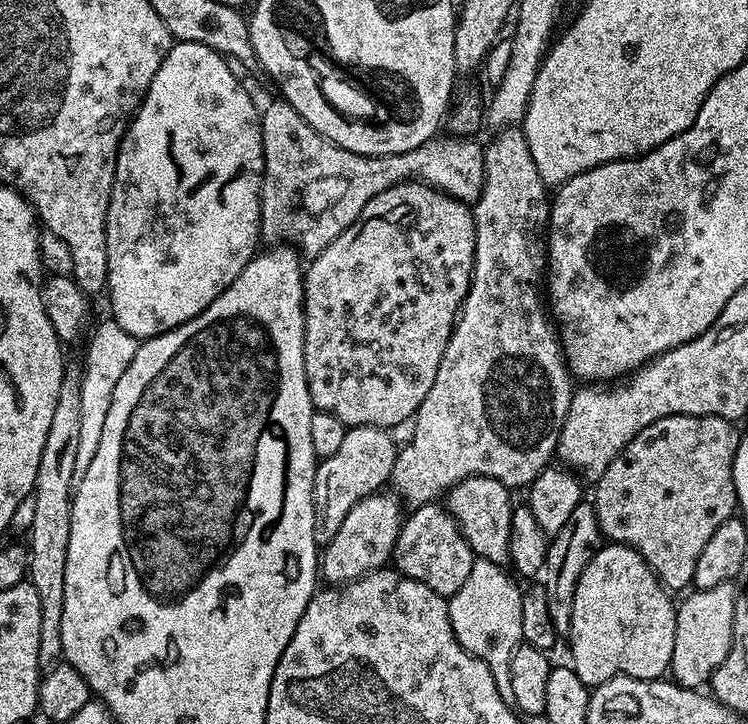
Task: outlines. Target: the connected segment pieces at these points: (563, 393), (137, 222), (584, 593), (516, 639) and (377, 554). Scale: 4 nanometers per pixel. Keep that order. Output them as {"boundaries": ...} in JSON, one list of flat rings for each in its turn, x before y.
{"boundaries":[[[509,126,507,128,501,128,495,133,496,137,493,138,489,144,486,144,484,148,484,189,482,194,478,198,478,202,472,208,472,217,474,218,474,226,476,227,476,249,474,250,474,266,472,267,472,281,468,287,468,293,464,299,464,305,460,307,460,314,456,318,456,325,452,328,450,334,450,342,446,342,446,350,442,354,442,362,438,362,438,374,434,374,434,386,430,386,430,394,426,394,426,398,422,402,422,406,417,410,414,417,414,423,412,428,412,441,408,445,401,447,396,454,396,461,394,462,394,470,392,471,392,479,390,481,390,488,393,493,409,509,421,508,423,504,433,503,437,498,443,497,447,493,449,488,453,488,455,484,462,484,464,481,469,480,471,476,489,476,491,480,496,481,497,485,503,486,509,490,515,490,515,488,523,489,525,486,531,484,534,478,538,478,538,474,543,468,549,467,550,461,556,456,556,443,560,437,560,431,562,426,566,422,566,414,570,410,570,402,572,401,572,394,574,391,574,377,571,372,568,371,568,361,564,359,564,349,560,347,560,338,557,329,554,327,553,321,550,319,549,313,546,311,546,304,540,301,540,275,545,275,546,269,550,264,550,252,546,247,546,237,550,232,550,192,544,183,544,179,538,174,538,166,534,166,534,158,530,158,530,146,526,146,526,138,524,137,524,129,520,126]],[[185,40,173,43,166,54,162,66,158,66,158,74,154,74,154,82,150,82,144,101,132,117,120,149,116,155,116,173,114,186,110,194,110,206,106,210,106,258,108,259,108,287,106,297,112,303,111,319,126,330,126,334,143,342,150,336,161,336,171,328,190,322,218,294,222,294,242,274,252,257,257,255,256,240,260,235,260,180,264,176,264,151,262,150,262,130,260,129,261,109,256,108,250,93,244,89,245,81,230,72,225,57,210,50,210,46,202,46,198,42]],[[605,543,603,547,597,551,592,557,591,562,586,566,586,570,582,570,582,578,578,578,576,589,574,590,574,614,572,615,572,631,570,639,572,639,572,660,570,667,576,671,578,678,582,678,582,682,589,686,600,685,608,679,615,676,632,676,635,679,659,680,672,667,672,655,674,654,674,630,676,629,676,610,677,605,672,604,669,589,661,584,660,579,650,570,650,566,641,558,638,552,633,548,628,548,625,544]],[[473,559,466,582,462,582,460,589,448,600,448,617,460,645,474,658,486,662,490,674,494,674,494,686,498,686,498,694,511,702,514,690,510,690,510,658,524,639,522,588,504,571,501,565,489,560]],[[381,490,373,496,367,496,357,502,346,514,342,527,328,544,323,545,318,556,318,572,329,585,339,586,356,580,359,576,385,567,392,560,392,551,396,549,396,539,402,523,402,504,391,491]]]}

